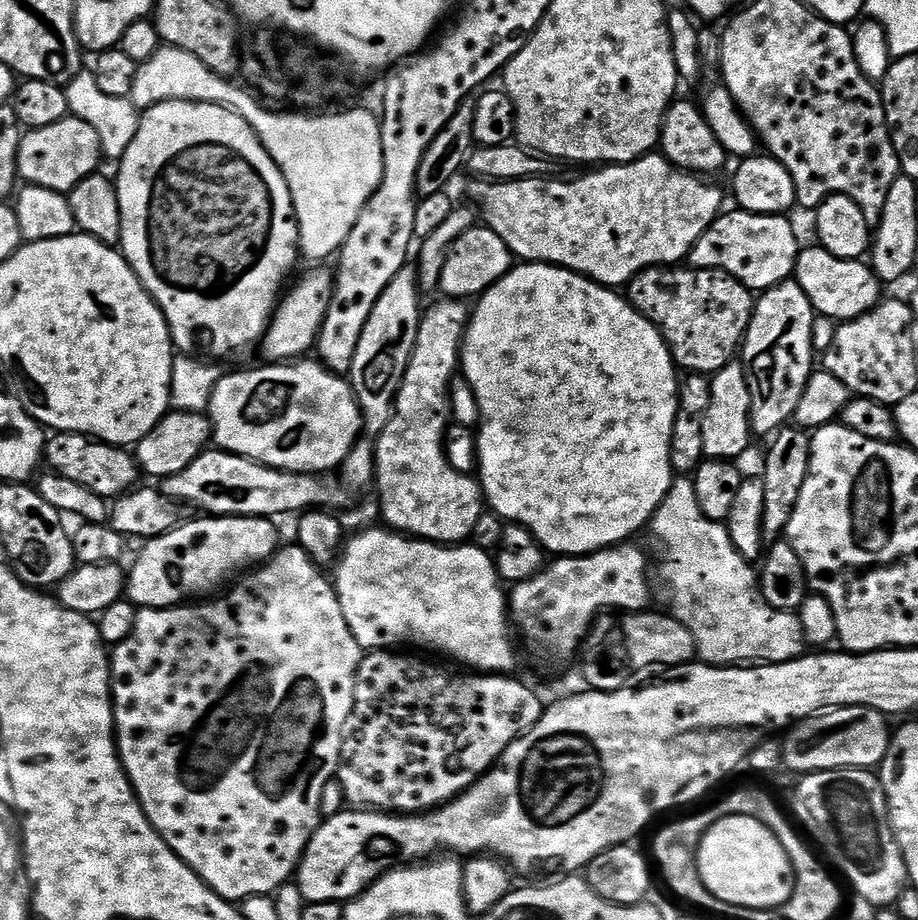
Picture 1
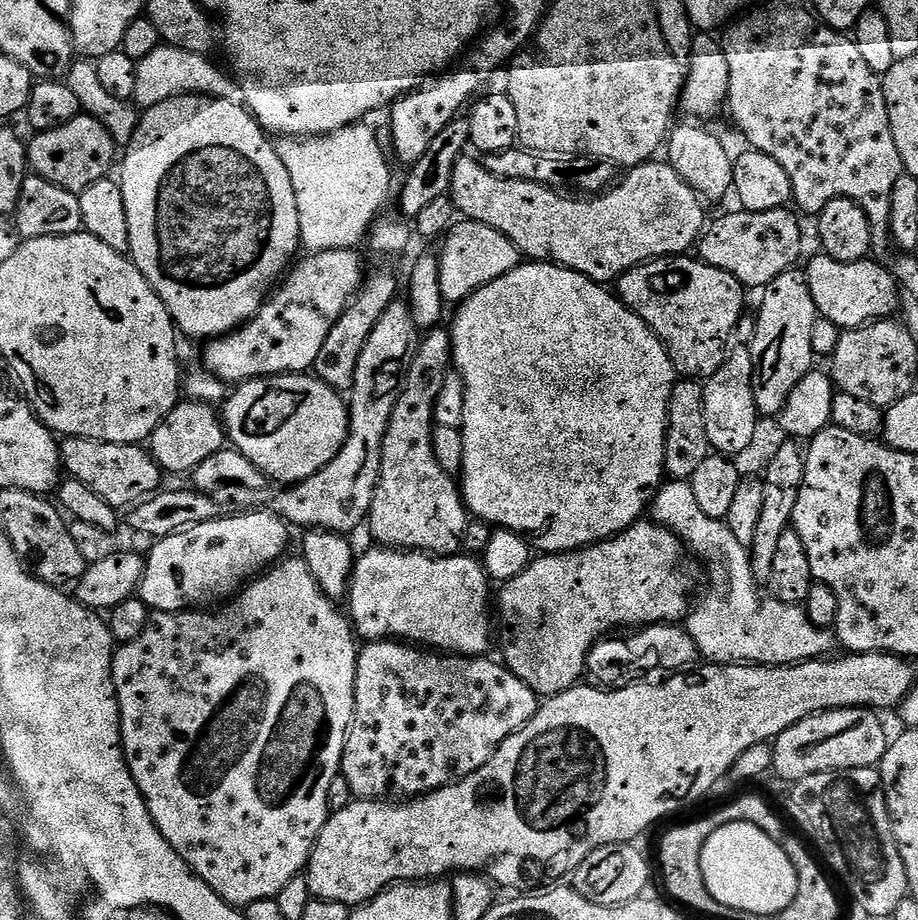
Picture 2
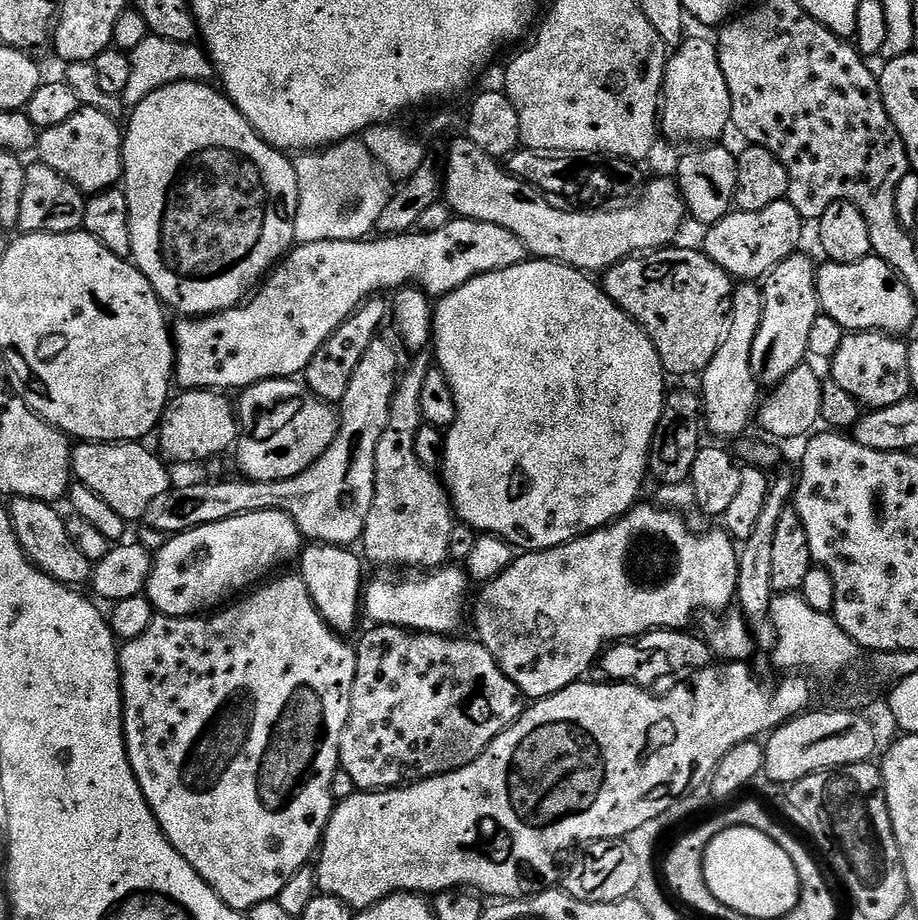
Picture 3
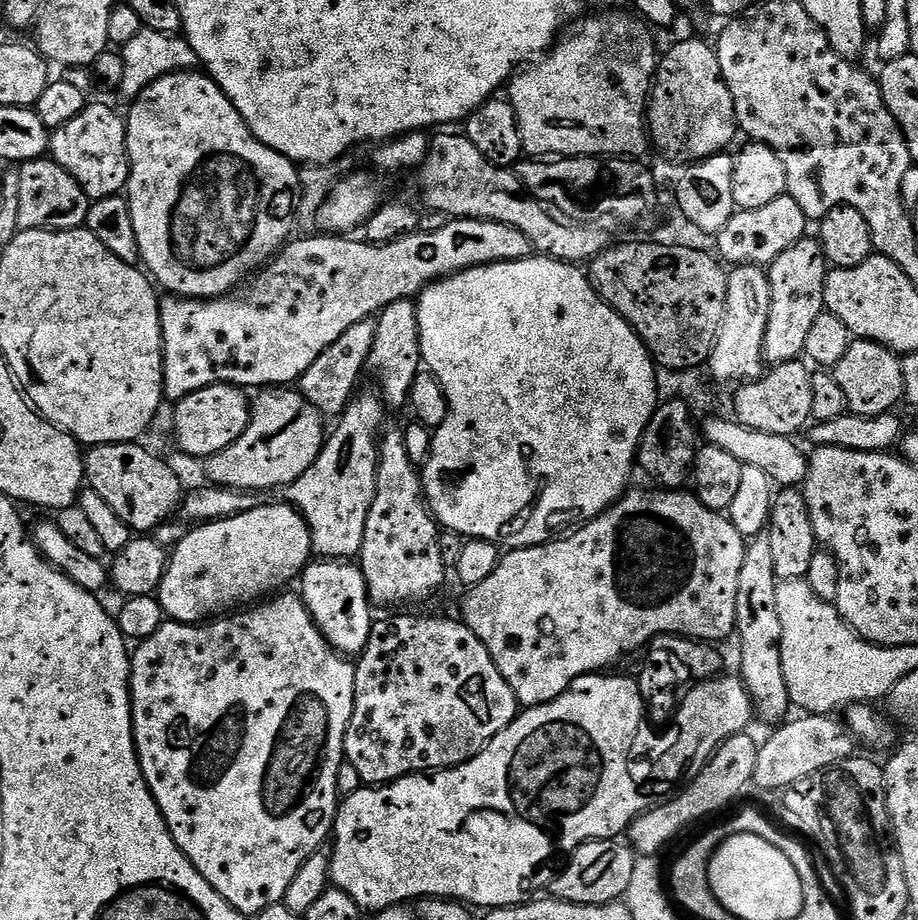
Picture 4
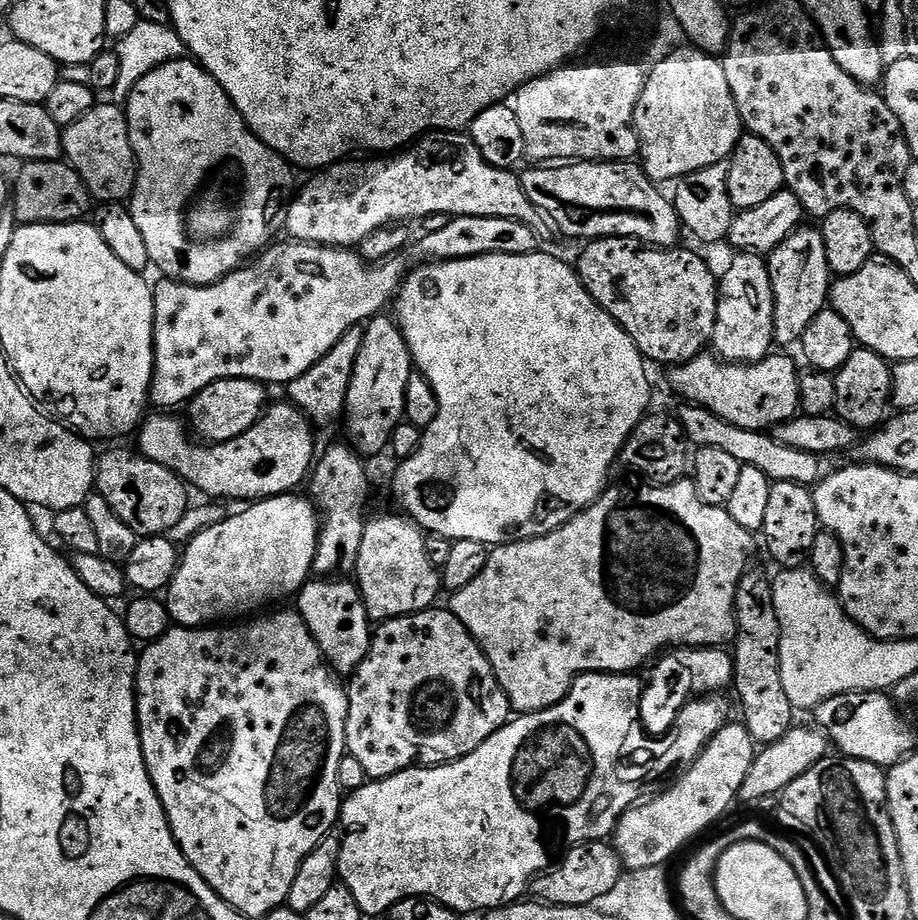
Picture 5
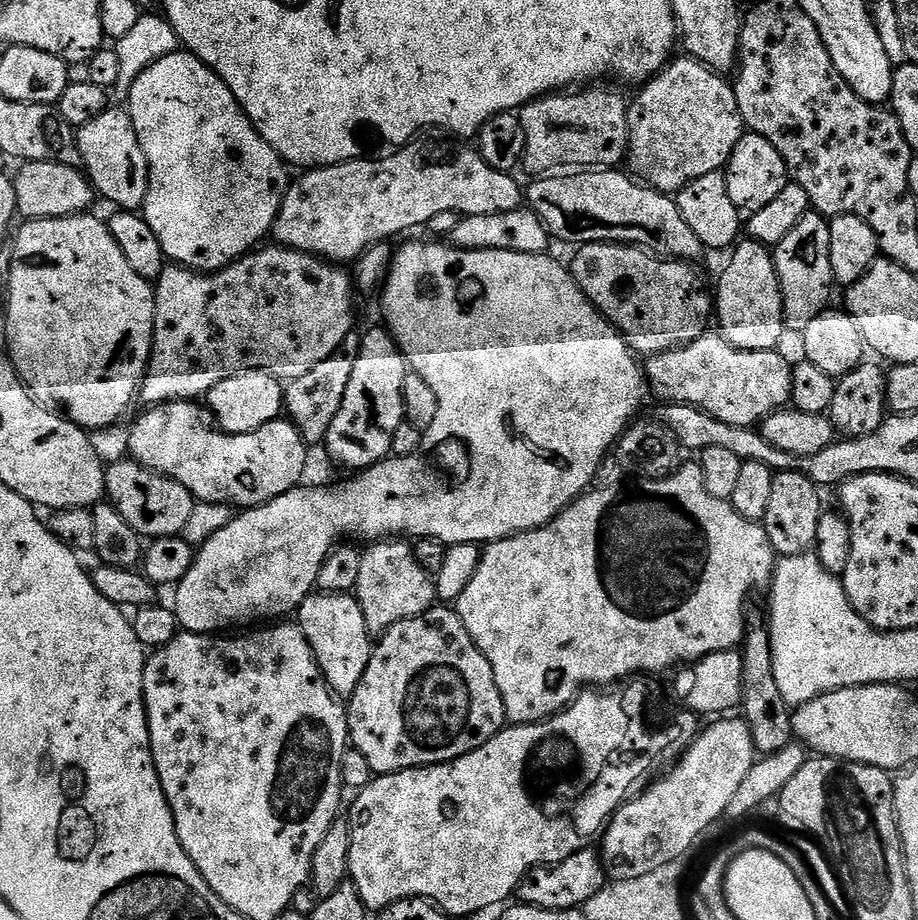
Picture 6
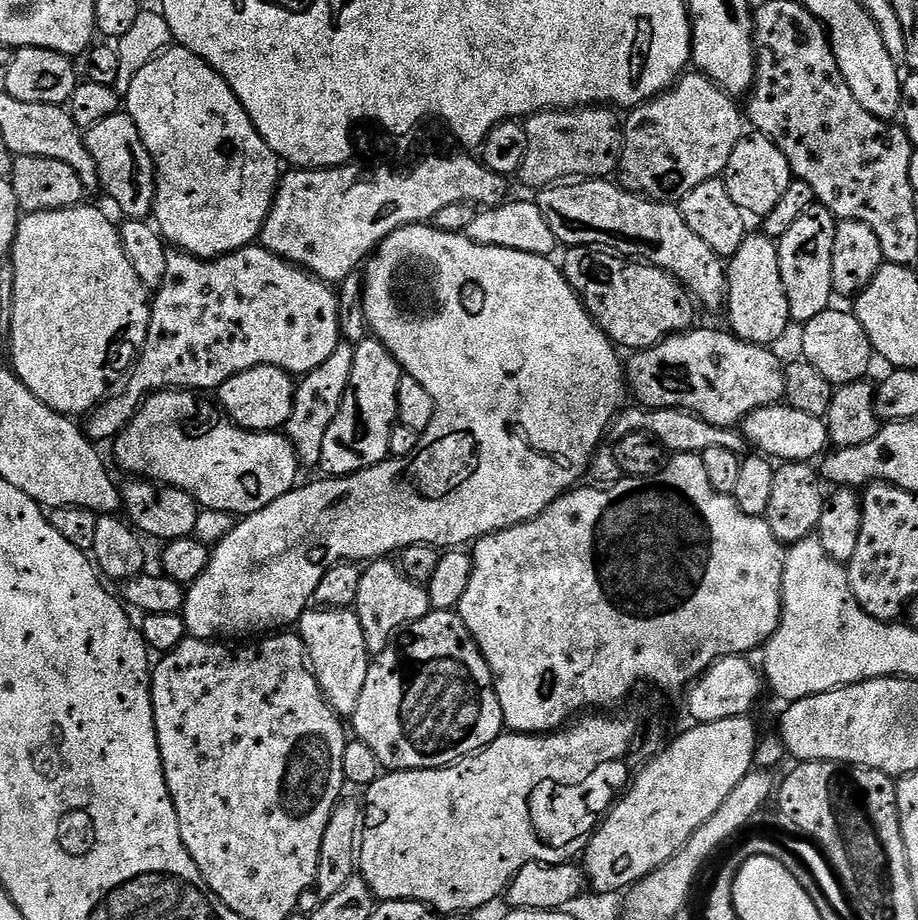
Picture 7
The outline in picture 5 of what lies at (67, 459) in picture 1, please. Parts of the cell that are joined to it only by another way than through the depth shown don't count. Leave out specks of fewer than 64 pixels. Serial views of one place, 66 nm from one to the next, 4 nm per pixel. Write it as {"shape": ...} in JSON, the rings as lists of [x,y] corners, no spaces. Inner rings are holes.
{"shape":[[[120,446],[109,447],[112,449],[96,461],[95,491],[102,498],[106,498],[106,502],[110,502],[110,510],[114,510],[114,514],[118,514],[118,518],[122,518],[122,522],[126,522],[126,526],[130,526],[130,530],[134,530],[137,537],[165,535],[172,526],[181,521],[182,516],[189,510],[189,485],[181,480],[177,472],[171,472],[166,466],[146,458],[138,450],[132,449],[131,452],[128,448],[116,447]]]}

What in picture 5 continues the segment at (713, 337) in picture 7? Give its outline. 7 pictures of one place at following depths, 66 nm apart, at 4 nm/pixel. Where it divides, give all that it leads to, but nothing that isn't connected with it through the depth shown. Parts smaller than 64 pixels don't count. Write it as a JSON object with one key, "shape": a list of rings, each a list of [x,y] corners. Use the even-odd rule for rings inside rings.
{"shape":[[[701,354],[669,372],[673,390],[685,396],[685,401],[710,409],[718,418],[742,426],[742,430],[774,430],[793,419],[800,407],[801,369],[788,356],[773,354],[757,364],[729,364],[715,354]]]}

